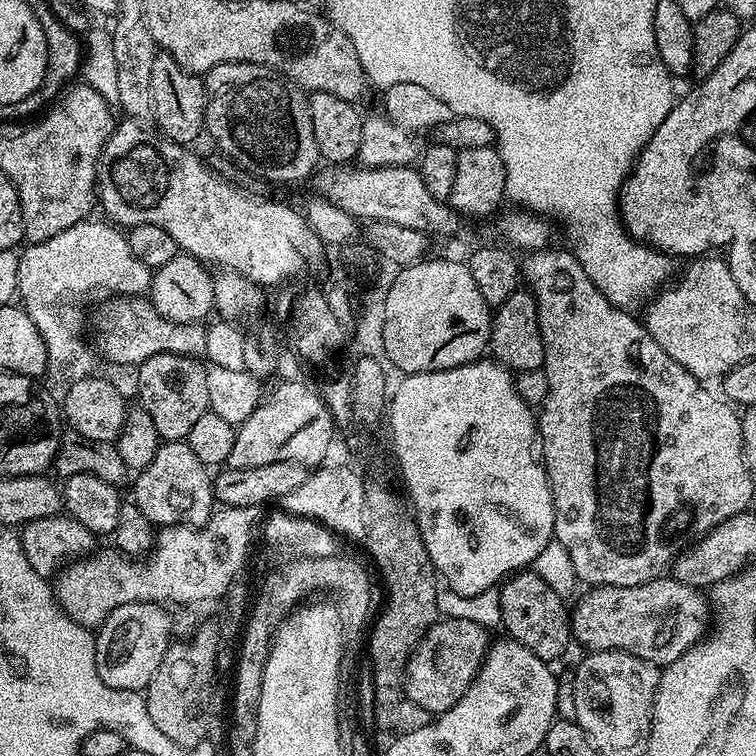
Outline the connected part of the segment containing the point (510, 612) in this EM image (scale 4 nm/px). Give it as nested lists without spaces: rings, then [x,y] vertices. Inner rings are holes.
[[[521,570],[505,579],[498,588],[500,594],[500,624],[507,635],[526,646],[526,649],[547,662],[555,662],[572,640],[572,626],[570,623],[569,605],[564,605],[564,596],[550,590],[550,586],[534,570]]]

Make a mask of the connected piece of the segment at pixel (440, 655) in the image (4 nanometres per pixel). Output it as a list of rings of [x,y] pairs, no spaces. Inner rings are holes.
[[[439,619],[428,628],[418,646],[408,657],[403,695],[431,714],[450,710],[466,694],[486,657],[490,645],[489,631],[466,619]]]

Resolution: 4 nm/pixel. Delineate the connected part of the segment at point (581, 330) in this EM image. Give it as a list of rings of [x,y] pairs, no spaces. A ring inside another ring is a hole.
[[[556,247],[529,252],[522,260],[522,280],[536,300],[538,326],[544,343],[542,371],[548,379],[548,393],[538,412],[538,440],[542,445],[544,473],[548,475],[554,502],[554,540],[566,550],[572,563],[573,577],[577,581],[585,580],[588,586],[642,586],[651,580],[661,579],[671,569],[681,546],[695,541],[740,512],[749,511],[751,504],[748,503],[752,500],[754,482],[748,473],[748,464],[744,461],[744,439],[740,425],[742,416],[727,399],[719,395],[716,397],[708,389],[711,387],[705,386],[697,376],[690,374],[690,370],[674,362],[674,358],[670,358],[670,354],[666,354],[666,350],[662,350],[662,346],[650,338],[643,323],[631,316],[631,311],[611,304],[606,294],[602,294],[602,290],[590,282],[575,254]]]

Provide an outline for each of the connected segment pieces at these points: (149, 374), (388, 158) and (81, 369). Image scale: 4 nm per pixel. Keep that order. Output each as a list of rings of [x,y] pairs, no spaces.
[[[154,354],[138,366],[136,392],[140,395],[139,407],[150,414],[154,421],[154,430],[158,430],[161,441],[187,441],[190,429],[202,414],[208,410],[206,394],[206,367],[195,356],[182,354]]]
[[[398,82],[383,89],[382,96],[384,96],[384,112],[392,124],[365,123],[359,163],[365,168],[389,168],[395,164],[415,165],[418,152],[416,156],[416,144],[412,141],[412,132],[424,132],[427,128],[439,130],[453,119],[454,113],[450,110],[450,106],[446,106],[446,102],[442,102],[442,98],[434,98],[430,90],[425,90],[414,82]]]
[[[85,222],[83,224],[75,224],[74,226],[70,226],[70,230],[62,230],[62,234],[54,234],[54,238],[46,238],[46,242],[38,242],[37,244],[28,244],[27,247],[25,247],[25,252],[24,250],[19,253],[19,258],[20,258],[20,265],[18,266],[18,276],[17,276],[17,293],[18,293],[18,300],[19,303],[22,305],[24,312],[26,314],[30,314],[30,318],[34,322],[34,326],[38,326],[38,334],[42,334],[42,342],[46,342],[46,354],[48,355],[48,366],[49,369],[54,373],[55,371],[57,372],[58,375],[60,376],[65,376],[65,381],[71,382],[73,380],[81,380],[82,377],[89,375],[93,371],[92,368],[92,352],[93,349],[90,347],[88,349],[88,344],[86,341],[84,341],[84,312],[80,307],[83,306],[84,303],[87,302],[87,300],[100,300],[99,302],[104,302],[107,301],[109,298],[119,298],[121,296],[138,296],[144,293],[147,293],[149,289],[151,289],[152,286],[152,274],[153,274],[153,269],[147,268],[145,264],[142,262],[138,262],[138,258],[134,258],[134,250],[130,250],[130,242],[128,241],[127,235],[119,227],[113,226],[111,223],[108,222],[103,222],[104,224],[92,224],[93,222]]]

